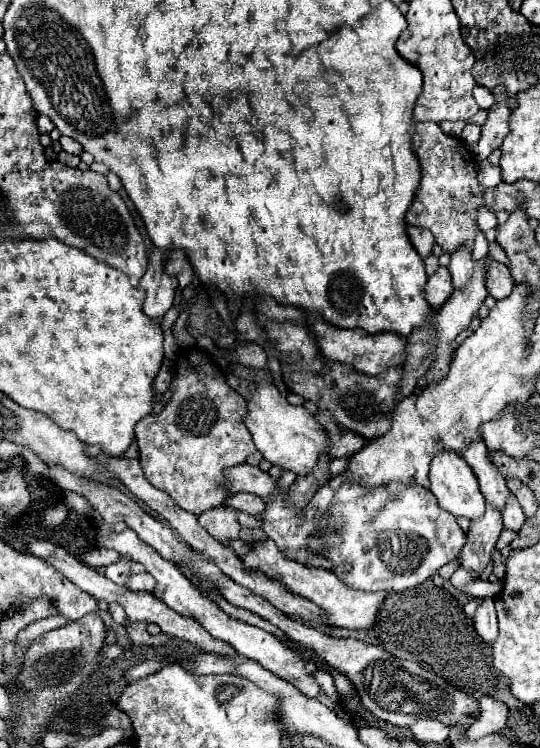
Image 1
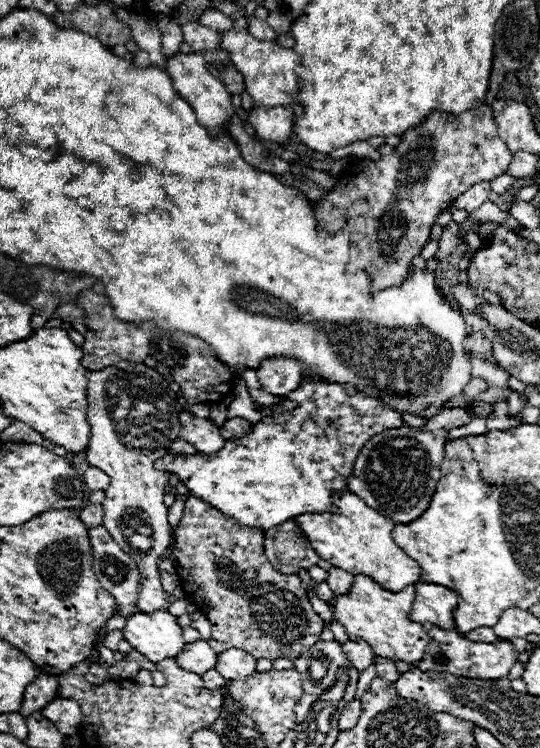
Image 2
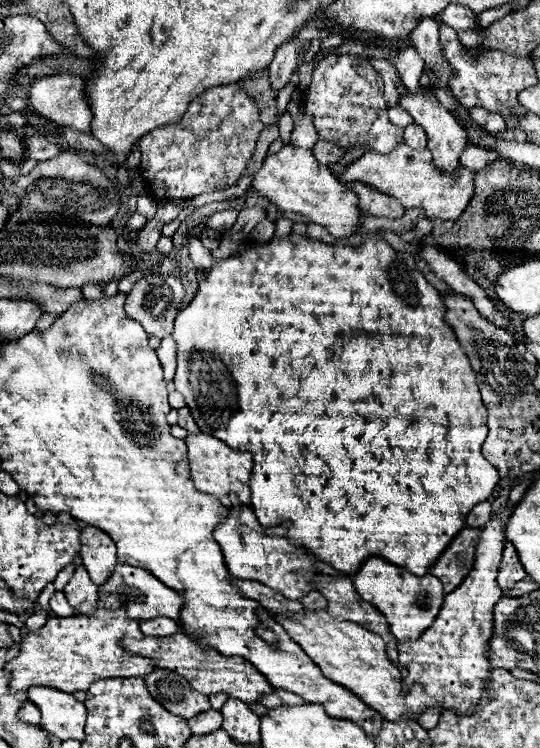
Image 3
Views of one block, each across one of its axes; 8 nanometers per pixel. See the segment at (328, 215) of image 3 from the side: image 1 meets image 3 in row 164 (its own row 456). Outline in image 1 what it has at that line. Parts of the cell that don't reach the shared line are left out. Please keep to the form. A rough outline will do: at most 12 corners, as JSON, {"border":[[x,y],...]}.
{"border":[[274,384],[244,420],[272,466],[312,474],[328,432]]}

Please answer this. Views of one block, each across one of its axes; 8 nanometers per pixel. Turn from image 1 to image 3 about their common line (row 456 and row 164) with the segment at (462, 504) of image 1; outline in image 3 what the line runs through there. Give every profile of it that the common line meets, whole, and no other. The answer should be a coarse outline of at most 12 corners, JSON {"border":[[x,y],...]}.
{"border":[[402,94],[400,106],[426,130],[440,172],[452,174],[468,146],[464,128],[430,94]]}

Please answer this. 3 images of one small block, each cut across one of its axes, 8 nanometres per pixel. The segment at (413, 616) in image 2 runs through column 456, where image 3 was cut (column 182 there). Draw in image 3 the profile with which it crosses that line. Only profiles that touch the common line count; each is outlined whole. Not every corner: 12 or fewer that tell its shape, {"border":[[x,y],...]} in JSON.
{"border":[[118,564],[96,610],[178,618],[184,598],[144,568]]}

